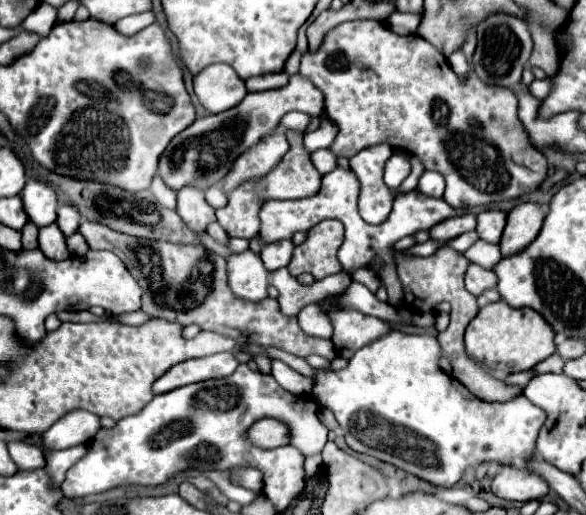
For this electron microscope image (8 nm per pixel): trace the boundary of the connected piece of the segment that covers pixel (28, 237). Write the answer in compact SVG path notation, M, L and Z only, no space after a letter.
M27 222L25 226L23 226L23 230L21 230L21 234L23 234L23 238L21 238L21 242L23 242L23 250L35 250L37 248L37 228L35 228L35 224L31 224L31 222Z

